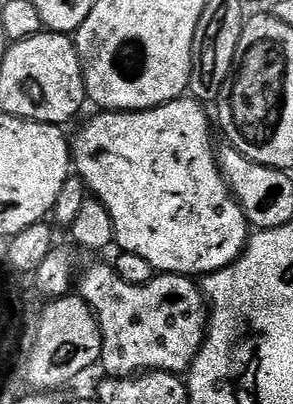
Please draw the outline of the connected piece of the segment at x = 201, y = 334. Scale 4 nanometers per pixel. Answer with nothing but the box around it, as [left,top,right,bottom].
[76,262,208,379]

